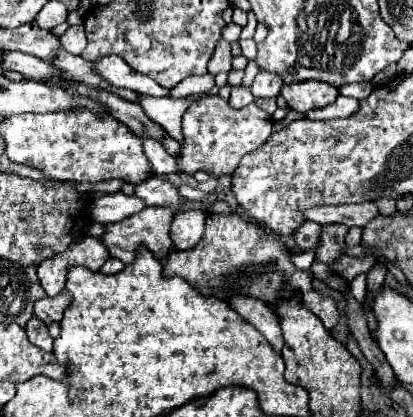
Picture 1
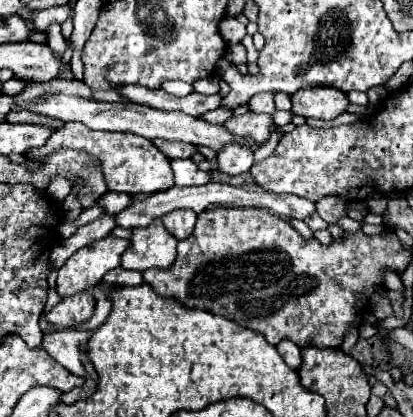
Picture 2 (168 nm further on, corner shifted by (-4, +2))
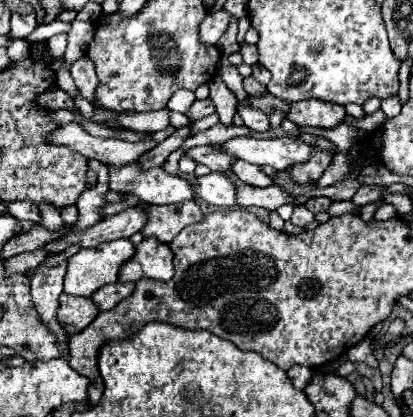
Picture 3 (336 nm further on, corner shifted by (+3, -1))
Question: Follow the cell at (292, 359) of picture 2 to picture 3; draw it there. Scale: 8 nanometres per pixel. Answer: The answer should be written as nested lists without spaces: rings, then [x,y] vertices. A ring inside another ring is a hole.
[[[293,366],[293,368],[287,372],[287,376],[289,376],[291,384],[293,384],[297,390],[303,390],[303,388],[309,384],[309,380],[311,380],[313,370],[309,370],[309,368],[305,368],[305,366]]]

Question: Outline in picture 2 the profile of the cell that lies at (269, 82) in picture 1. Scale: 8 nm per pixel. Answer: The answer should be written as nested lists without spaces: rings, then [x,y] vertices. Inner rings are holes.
[[[268,91],[268,93],[258,93],[256,97],[252,97],[250,101],[248,101],[248,107],[252,109],[252,111],[256,111],[256,113],[274,113],[276,111],[276,107],[274,107],[274,93],[272,91]]]

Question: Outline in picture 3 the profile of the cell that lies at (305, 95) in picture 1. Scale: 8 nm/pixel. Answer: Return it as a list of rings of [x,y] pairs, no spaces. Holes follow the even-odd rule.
[[[303,100],[291,104],[287,118],[297,126],[311,128],[335,128],[347,116],[345,108],[339,104],[321,104],[321,100]]]

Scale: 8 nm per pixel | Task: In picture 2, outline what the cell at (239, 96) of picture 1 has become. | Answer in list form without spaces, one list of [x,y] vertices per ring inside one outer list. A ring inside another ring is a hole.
[[[219,107],[215,110],[206,112],[202,116],[202,119],[212,124],[223,125],[223,123],[228,118],[232,117],[233,114],[234,114],[234,110]]]

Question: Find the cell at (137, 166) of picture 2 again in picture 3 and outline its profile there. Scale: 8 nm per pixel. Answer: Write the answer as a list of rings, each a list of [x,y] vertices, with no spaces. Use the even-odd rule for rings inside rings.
[[[133,162],[123,168],[111,168],[109,178],[111,190],[135,194],[141,202],[147,204],[179,204],[185,200],[193,200],[189,182],[179,176],[171,176],[161,168],[141,172],[141,166]]]

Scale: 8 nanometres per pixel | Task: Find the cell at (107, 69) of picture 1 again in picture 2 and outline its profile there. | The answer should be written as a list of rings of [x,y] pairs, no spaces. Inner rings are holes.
[[[164,81],[162,89],[164,89],[166,93],[178,95],[178,97],[184,97],[184,95],[188,95],[188,93],[194,91],[192,85],[190,85],[190,83],[184,83],[184,81]]]

